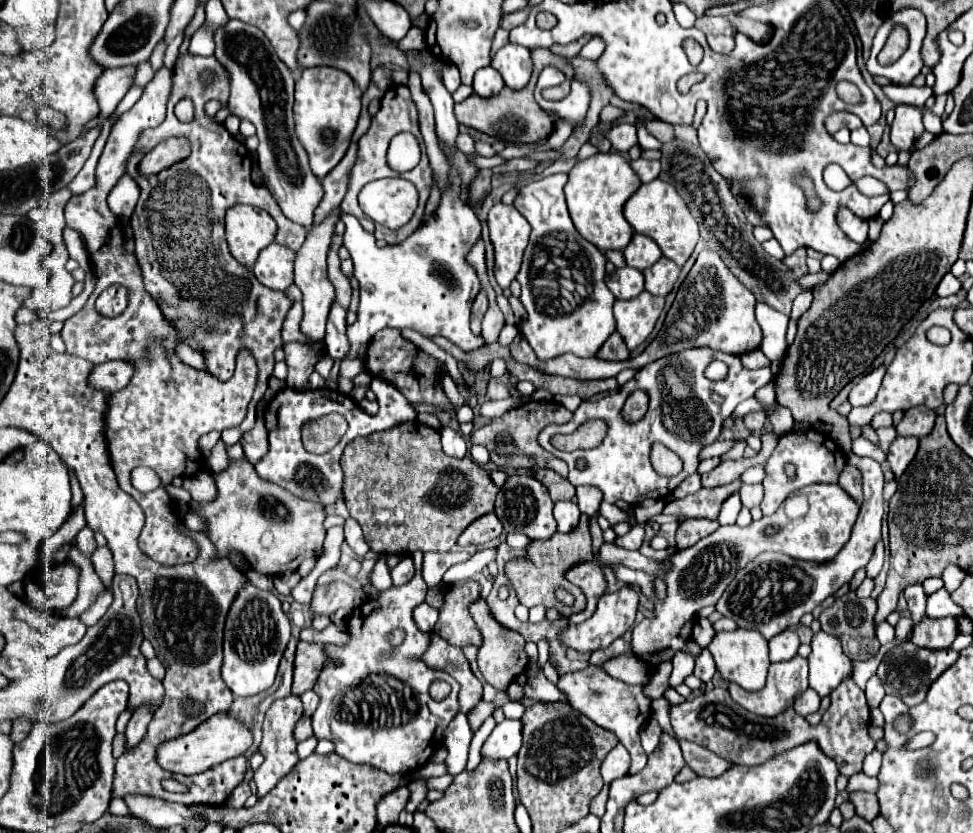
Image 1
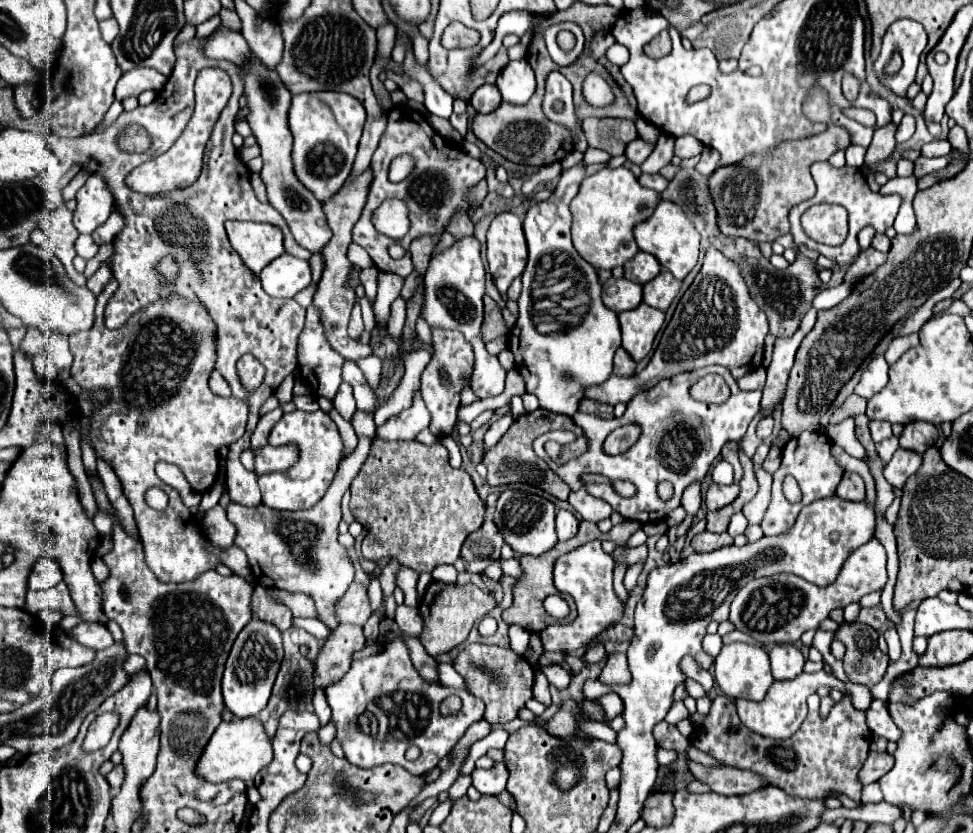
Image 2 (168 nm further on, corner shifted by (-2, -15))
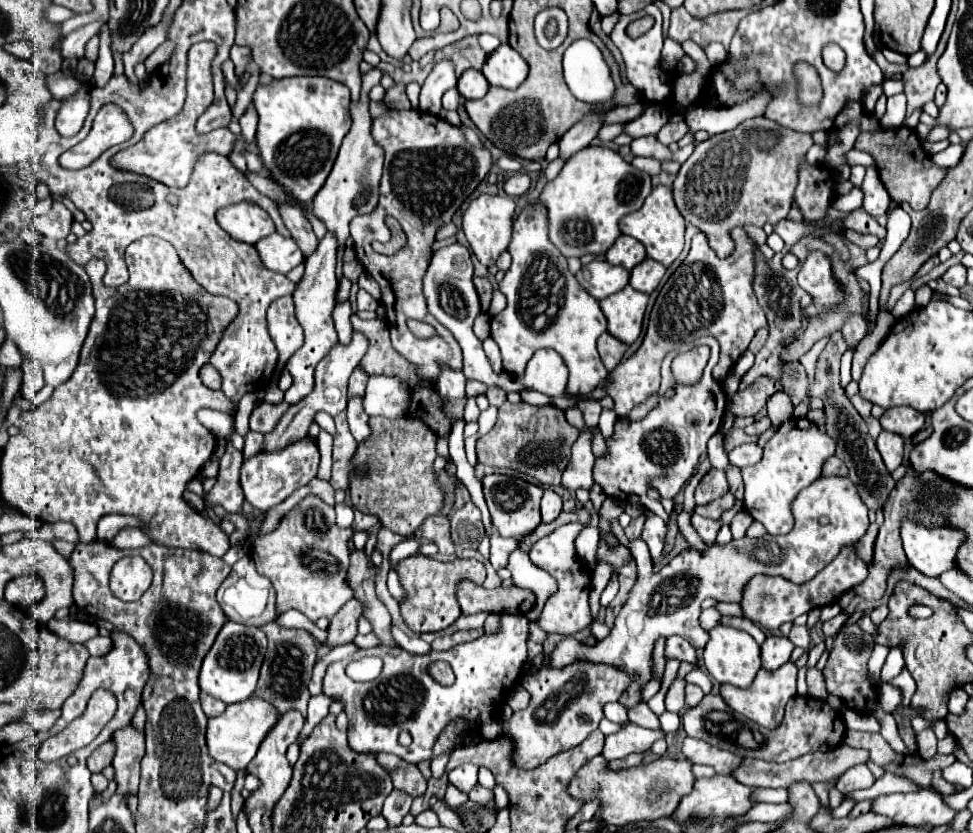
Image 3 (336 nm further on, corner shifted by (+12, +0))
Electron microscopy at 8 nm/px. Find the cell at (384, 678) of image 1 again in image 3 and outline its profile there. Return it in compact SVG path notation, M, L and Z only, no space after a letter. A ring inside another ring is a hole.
M502 615L502 627L496 635L482 635L470 643L460 643L454 645L448 651L432 651L428 655L410 655L408 651L400 649L400 647L386 647L386 645L378 645L378 647L370 647L370 649L358 649L354 655L350 655L348 659L336 661L326 669L326 677L324 677L324 685L322 685L322 693L326 697L332 697L340 703L344 703L344 713L350 719L348 725L348 745L352 751L356 753L394 753L400 759L408 761L408 763L420 763L432 757L432 745L438 737L438 733L444 729L446 723L450 723L452 719L458 717L468 717L470 709L486 699L490 699L492 689L498 685L498 681L506 681L508 677L516 677L524 663L528 661L526 655L526 641L528 641L528 625L530 621L524 615ZM364 655L376 655L384 661L384 669L382 675L376 681L370 683L356 683L352 679L348 679L346 675L346 665L354 659L360 659ZM434 661L446 661L452 665L454 675L456 675L456 683L450 687L444 687L440 683L434 681L434 677L428 673L428 665ZM400 731L408 731L412 735L412 745L402 747L398 743L398 733Z

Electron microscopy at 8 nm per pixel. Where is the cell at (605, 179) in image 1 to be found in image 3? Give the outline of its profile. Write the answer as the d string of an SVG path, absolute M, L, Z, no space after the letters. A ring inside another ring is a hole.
M590 145L582 153L576 153L566 161L562 171L554 181L548 181L542 191L542 203L548 207L550 217L550 241L566 255L566 257L582 257L582 255L604 255L610 245L620 237L618 221L642 207L644 199L650 195L650 175L626 163L616 151L600 145Z

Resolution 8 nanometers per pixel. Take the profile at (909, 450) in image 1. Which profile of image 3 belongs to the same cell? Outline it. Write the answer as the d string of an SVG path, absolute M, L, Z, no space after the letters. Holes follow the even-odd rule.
M882 431L880 437L876 439L876 447L878 447L888 471L894 471L896 467L902 465L902 461L904 461L904 437L890 433L890 431Z

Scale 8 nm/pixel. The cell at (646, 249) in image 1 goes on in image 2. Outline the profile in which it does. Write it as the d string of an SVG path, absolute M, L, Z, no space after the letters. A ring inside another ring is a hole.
M638 252L622 268L624 268L624 278L628 278L628 280L632 280L636 284L646 284L654 276L658 276L660 262L652 254L648 254L648 252Z

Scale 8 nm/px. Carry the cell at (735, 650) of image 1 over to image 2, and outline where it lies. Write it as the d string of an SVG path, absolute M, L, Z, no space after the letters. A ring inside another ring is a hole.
M728 644L728 646L722 646L720 654L716 656L716 682L720 686L720 690L730 696L730 698L748 698L748 700L756 700L760 702L770 684L774 682L772 674L770 674L770 658L768 658L768 652L760 646L752 646L752 644Z

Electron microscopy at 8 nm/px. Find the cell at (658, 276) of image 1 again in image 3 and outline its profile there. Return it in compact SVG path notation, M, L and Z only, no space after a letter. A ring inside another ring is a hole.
M644 259L630 271L630 285L642 293L652 293L658 287L664 273L666 273L664 265L660 265L654 259Z

